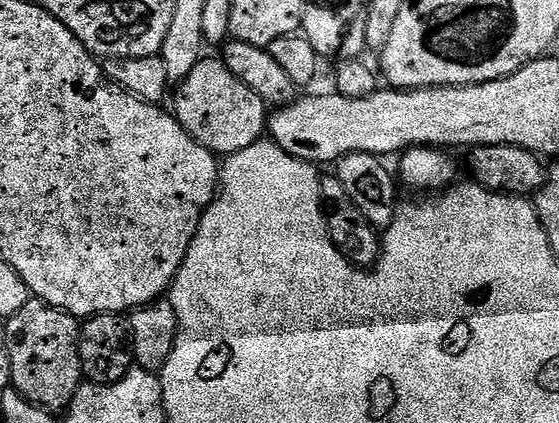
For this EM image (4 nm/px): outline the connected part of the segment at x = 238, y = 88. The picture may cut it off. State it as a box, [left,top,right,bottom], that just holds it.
[174,58,268,158]

